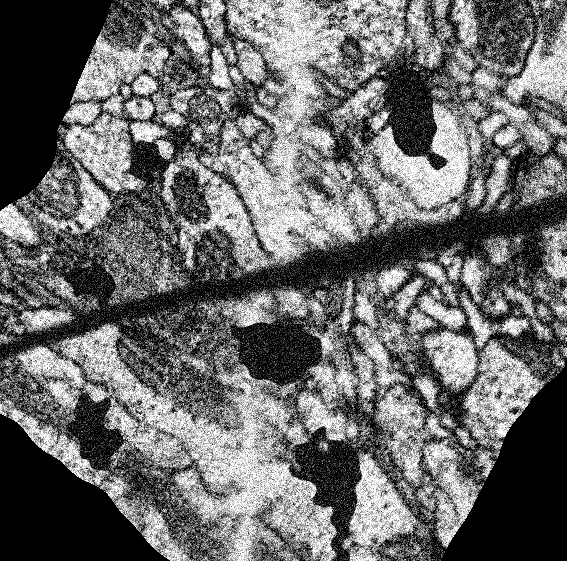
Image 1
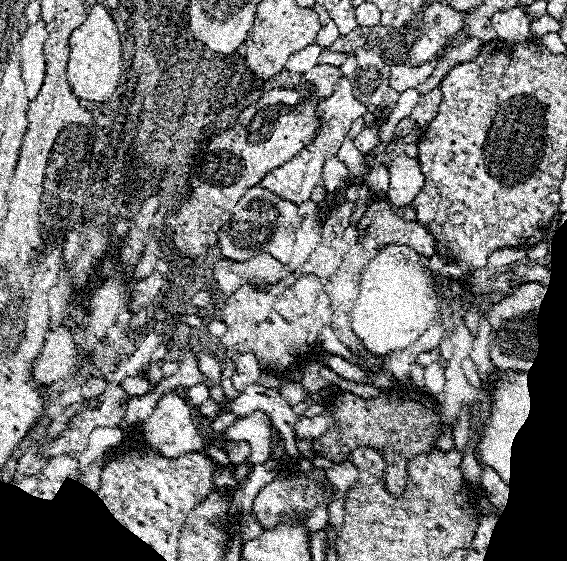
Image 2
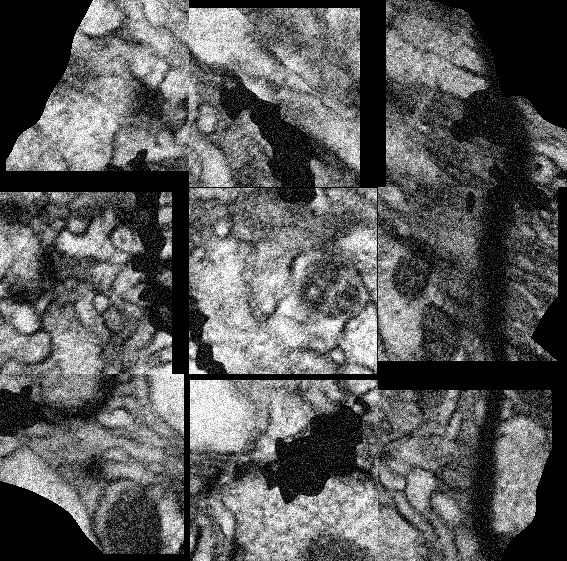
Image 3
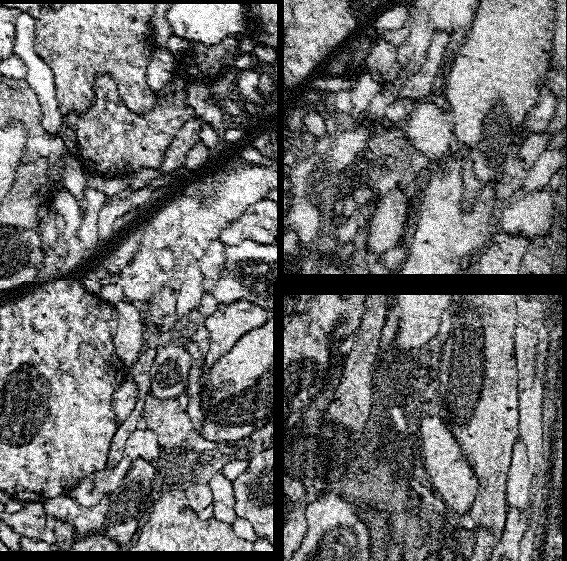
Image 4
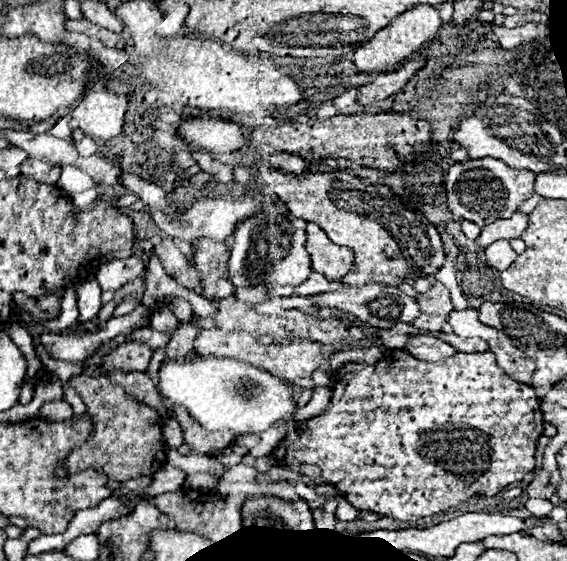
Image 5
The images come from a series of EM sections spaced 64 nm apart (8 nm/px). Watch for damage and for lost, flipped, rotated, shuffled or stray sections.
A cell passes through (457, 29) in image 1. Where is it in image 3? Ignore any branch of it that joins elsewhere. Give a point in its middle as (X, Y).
(141, 528)

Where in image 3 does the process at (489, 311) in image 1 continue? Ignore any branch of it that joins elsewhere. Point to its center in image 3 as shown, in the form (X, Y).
(77, 224)

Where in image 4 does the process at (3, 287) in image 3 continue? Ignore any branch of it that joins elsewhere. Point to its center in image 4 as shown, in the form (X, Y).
(177, 46)

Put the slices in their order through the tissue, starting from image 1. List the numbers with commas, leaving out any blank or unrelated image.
1, 2, 3, 4, 5

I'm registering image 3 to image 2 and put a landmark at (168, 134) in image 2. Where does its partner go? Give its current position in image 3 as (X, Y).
(464, 229)

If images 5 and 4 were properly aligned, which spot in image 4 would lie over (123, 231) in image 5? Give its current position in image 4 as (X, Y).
(301, 126)

